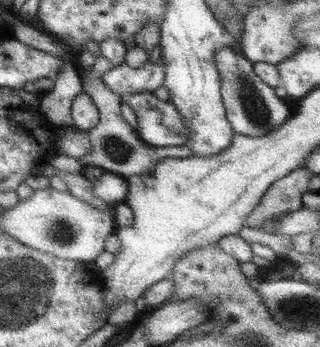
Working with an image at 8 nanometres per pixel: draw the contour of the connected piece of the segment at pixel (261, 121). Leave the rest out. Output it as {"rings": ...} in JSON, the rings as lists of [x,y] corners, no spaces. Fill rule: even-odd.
{"rings":[[[225,46],[216,53],[216,64],[221,78],[221,97],[225,104],[226,116],[235,134],[244,136],[264,136],[286,122],[293,111],[275,93],[275,88],[268,86],[254,72],[253,62],[242,54],[237,54],[232,47]]]}

